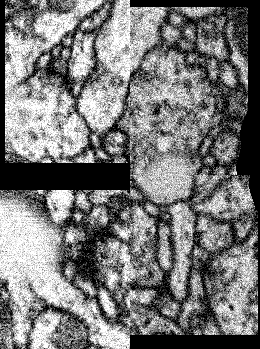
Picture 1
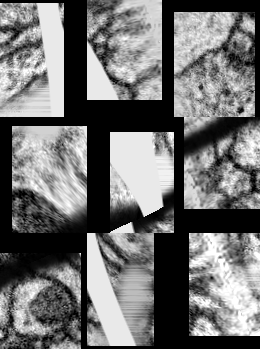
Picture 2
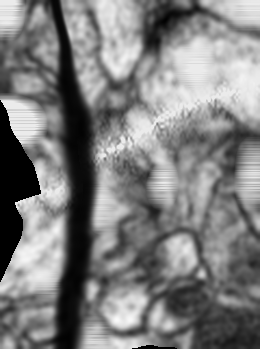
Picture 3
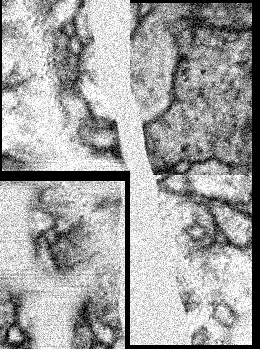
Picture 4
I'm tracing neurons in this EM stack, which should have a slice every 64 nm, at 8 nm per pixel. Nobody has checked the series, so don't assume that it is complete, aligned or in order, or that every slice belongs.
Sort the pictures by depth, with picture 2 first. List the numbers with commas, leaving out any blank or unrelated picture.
2, 1, 3, 4

